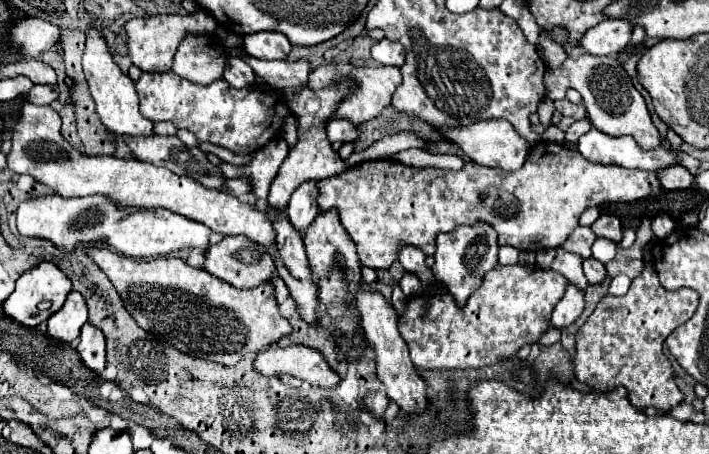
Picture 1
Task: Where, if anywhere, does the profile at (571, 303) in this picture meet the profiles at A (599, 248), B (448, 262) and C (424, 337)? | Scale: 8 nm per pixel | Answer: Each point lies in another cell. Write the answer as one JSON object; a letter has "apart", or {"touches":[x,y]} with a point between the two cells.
{"A":"apart","B":"apart","C":{"touches":[553,309]}}

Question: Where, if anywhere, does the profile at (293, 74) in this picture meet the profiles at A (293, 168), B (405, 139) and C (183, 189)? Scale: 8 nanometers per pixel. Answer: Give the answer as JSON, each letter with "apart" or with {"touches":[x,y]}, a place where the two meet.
{"A":{"touches":[293,86]},"B":"apart","C":"apart"}

